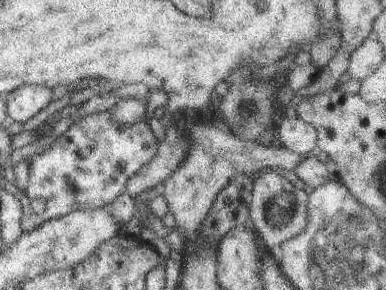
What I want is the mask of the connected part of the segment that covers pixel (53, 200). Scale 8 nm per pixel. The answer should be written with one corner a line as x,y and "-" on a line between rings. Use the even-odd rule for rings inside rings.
109,111
75,118
72,126
51,140
42,153
27,159
28,184
19,195
27,195
31,201
42,199
45,209
40,213
22,214
22,231
33,231
41,223
74,211
108,207
124,192
129,178
151,163
158,142
145,119
133,125
119,125

